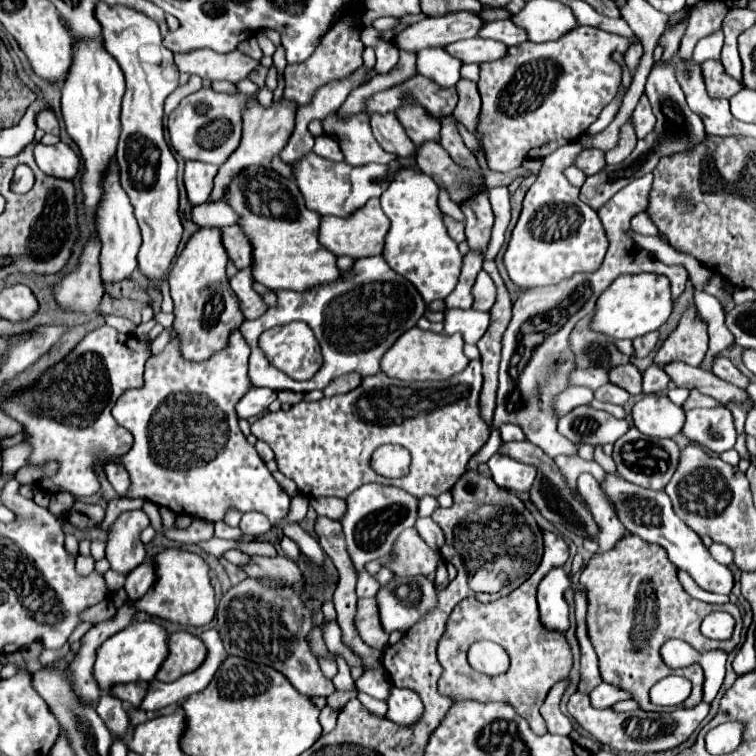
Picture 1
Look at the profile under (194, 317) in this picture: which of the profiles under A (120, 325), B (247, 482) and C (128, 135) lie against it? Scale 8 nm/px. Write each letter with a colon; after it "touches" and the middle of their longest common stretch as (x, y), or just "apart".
A: apart
B: touches (209, 357)
C: touches (170, 266)

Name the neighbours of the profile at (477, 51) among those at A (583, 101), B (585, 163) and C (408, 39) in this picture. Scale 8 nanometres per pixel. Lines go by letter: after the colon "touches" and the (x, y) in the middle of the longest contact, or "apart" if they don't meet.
A: touches (497, 59)
B: apart
C: touches (460, 40)

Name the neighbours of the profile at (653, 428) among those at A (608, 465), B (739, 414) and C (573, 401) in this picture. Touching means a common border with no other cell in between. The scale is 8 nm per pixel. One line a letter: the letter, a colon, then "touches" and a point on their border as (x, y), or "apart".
A: apart
B: apart
C: apart

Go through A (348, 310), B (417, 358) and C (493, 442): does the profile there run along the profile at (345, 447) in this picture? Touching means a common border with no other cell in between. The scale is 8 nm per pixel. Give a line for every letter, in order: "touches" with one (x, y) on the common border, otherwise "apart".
A: touches (371, 374)
B: touches (424, 380)
C: touches (479, 449)

